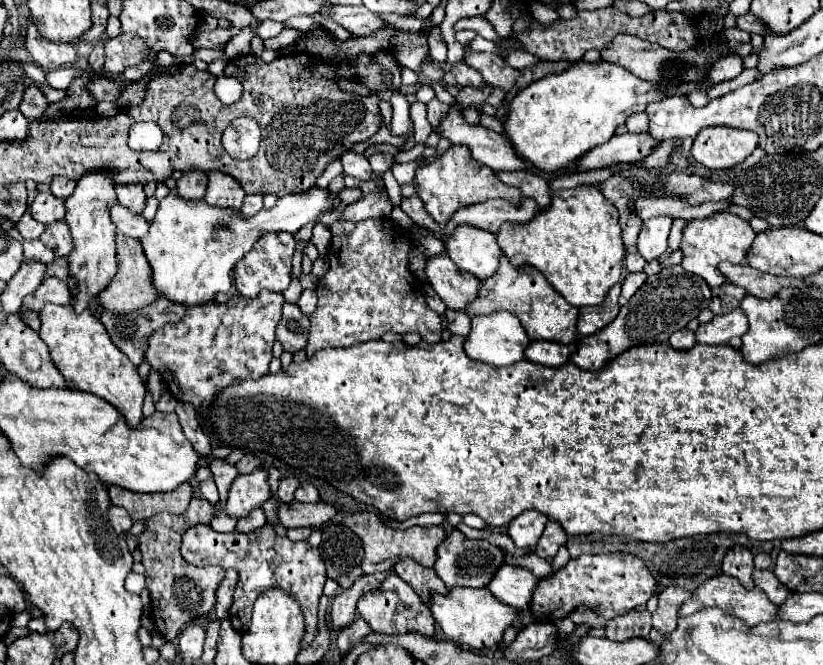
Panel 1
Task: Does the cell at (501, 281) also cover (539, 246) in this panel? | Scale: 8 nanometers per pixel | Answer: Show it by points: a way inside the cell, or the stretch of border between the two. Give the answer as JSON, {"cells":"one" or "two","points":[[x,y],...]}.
{"cells":"two","points":[[503,255],[517,269],[532,267],[538,270],[572,306],[576,306],[579,309]]}

